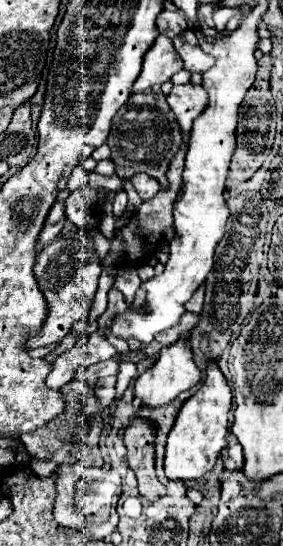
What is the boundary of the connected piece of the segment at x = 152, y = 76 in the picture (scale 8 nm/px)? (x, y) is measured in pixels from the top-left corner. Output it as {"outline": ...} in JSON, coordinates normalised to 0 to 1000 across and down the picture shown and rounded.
{"outline":[[[562,64],[505,108],[505,130],[470,156],[470,167],[512,167],[527,159],[576,156],[633,126],[647,126],[647,112],[625,104],[604,71]]]}

